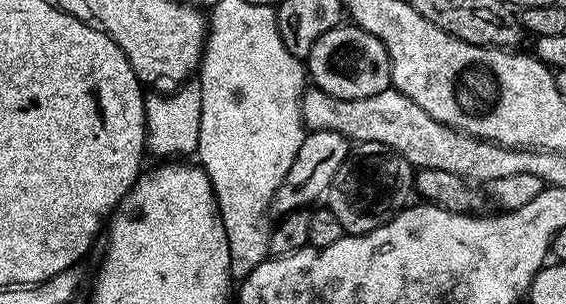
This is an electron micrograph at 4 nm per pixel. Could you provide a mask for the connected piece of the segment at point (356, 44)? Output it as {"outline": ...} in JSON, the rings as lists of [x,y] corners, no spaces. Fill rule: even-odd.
{"outline":[[[354,25],[329,29],[307,54],[305,67],[314,86],[338,99],[368,99],[391,87],[391,62],[385,45]]]}

